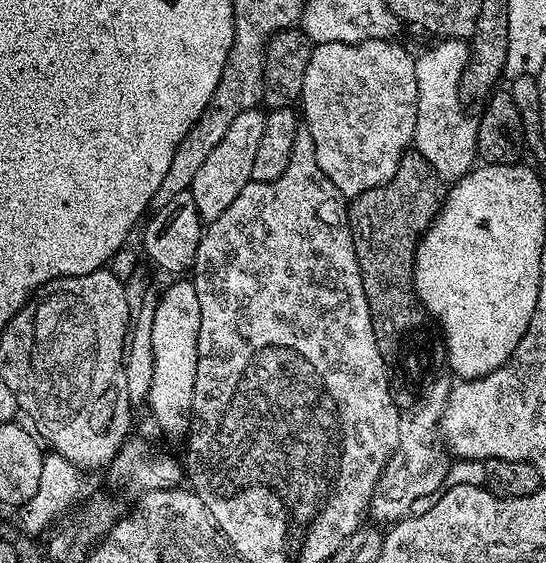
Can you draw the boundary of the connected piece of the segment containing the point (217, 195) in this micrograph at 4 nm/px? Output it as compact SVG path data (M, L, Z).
M256 108L241 112L233 124L229 124L229 132L221 139L221 144L205 156L205 164L193 176L189 193L193 196L193 202L197 204L197 212L204 223L210 224L237 200L241 188L252 181L253 160L257 156L257 143L261 140L261 132L265 132L265 120L267 114L262 109Z

